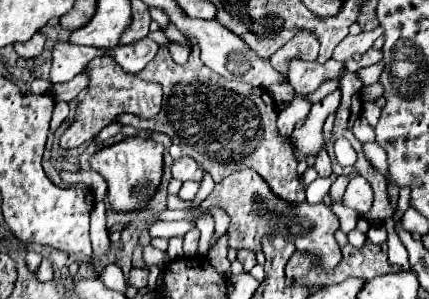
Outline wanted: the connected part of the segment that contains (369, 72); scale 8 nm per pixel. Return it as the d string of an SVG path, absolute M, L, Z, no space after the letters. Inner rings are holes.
M378 62L378 64L374 64L368 66L366 68L362 68L357 72L358 78L361 80L363 85L372 85L379 80L381 73L383 72L384 63Z

